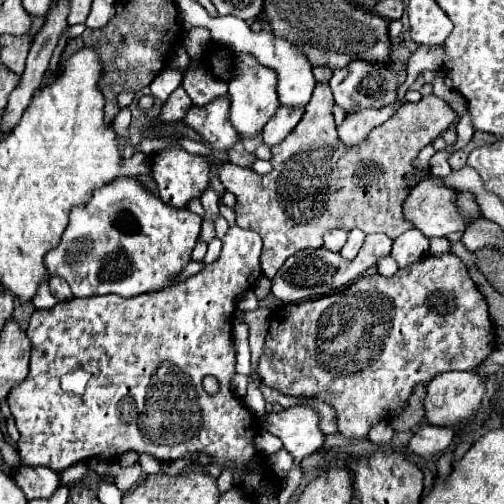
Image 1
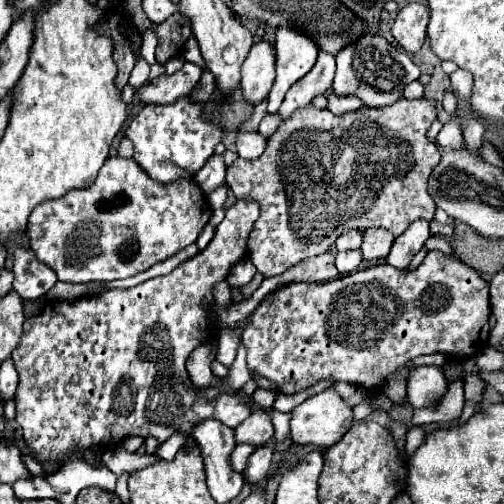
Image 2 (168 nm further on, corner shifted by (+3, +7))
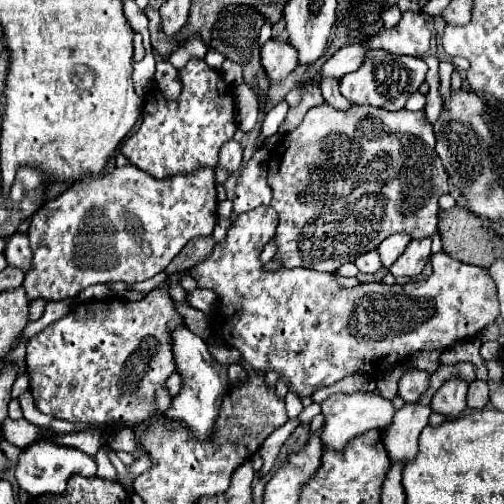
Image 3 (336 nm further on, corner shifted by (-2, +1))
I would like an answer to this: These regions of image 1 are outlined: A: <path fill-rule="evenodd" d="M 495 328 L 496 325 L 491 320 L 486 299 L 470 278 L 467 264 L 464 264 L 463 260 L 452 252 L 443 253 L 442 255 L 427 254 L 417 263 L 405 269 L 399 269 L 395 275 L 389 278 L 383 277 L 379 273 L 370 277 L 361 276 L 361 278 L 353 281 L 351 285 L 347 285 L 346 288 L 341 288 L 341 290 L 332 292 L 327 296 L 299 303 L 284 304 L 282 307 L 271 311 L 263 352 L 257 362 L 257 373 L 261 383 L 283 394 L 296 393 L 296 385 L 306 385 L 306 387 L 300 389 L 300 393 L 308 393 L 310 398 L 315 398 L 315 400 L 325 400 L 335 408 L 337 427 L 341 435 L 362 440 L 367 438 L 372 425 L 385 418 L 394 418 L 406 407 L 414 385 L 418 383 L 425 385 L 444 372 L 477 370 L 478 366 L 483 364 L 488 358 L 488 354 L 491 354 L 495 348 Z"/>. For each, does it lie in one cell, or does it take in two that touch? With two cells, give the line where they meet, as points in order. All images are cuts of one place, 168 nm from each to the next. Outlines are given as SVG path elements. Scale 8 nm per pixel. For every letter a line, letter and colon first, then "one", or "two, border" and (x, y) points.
A: one

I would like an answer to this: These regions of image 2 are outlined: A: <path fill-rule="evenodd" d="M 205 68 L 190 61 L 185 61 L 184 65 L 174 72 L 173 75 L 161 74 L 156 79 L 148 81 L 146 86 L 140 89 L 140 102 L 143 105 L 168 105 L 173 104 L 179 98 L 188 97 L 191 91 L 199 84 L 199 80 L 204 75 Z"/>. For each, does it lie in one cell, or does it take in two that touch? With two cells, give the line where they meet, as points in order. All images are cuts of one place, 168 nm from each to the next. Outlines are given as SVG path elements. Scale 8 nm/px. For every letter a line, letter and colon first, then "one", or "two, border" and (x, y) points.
A: one

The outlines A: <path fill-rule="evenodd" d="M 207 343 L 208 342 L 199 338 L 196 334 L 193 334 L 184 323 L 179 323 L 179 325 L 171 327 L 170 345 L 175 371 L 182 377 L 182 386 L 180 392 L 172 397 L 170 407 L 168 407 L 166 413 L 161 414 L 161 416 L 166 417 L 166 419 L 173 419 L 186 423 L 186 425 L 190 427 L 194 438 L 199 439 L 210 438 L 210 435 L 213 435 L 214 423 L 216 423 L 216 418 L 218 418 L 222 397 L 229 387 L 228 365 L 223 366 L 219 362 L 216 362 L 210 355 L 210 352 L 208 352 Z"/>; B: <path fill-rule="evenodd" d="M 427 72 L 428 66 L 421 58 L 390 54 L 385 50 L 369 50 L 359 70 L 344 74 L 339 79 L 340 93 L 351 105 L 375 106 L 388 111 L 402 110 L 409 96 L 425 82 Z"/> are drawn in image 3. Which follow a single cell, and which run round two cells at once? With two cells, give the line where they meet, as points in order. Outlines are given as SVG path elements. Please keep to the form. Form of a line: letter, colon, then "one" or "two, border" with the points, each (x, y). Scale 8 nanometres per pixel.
A: one
B: one

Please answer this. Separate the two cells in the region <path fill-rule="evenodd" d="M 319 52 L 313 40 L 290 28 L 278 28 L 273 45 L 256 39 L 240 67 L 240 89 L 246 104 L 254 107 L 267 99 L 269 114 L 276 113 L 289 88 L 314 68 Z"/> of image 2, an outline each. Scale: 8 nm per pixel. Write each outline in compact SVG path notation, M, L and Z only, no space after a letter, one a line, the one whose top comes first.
M284 27L276 30L273 48L276 75L266 98L269 114L277 112L289 88L314 68L320 52L313 40Z
M256 39L240 67L240 89L250 107L263 102L275 81L274 48L269 42Z

